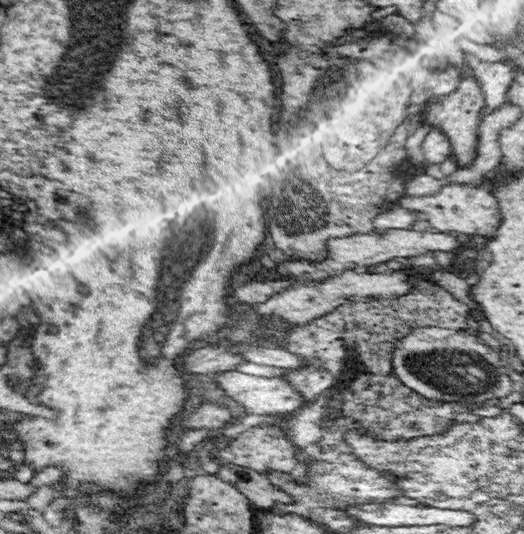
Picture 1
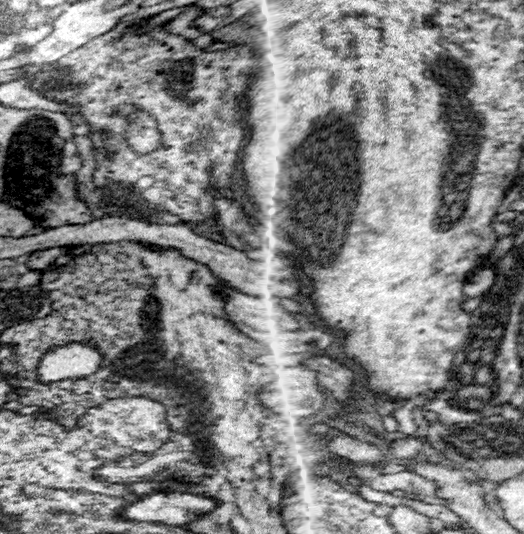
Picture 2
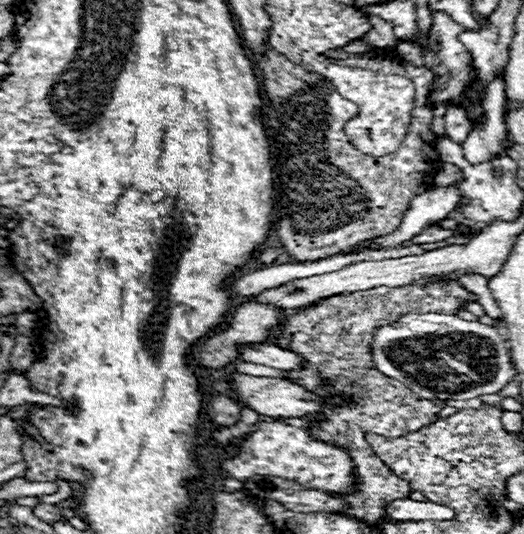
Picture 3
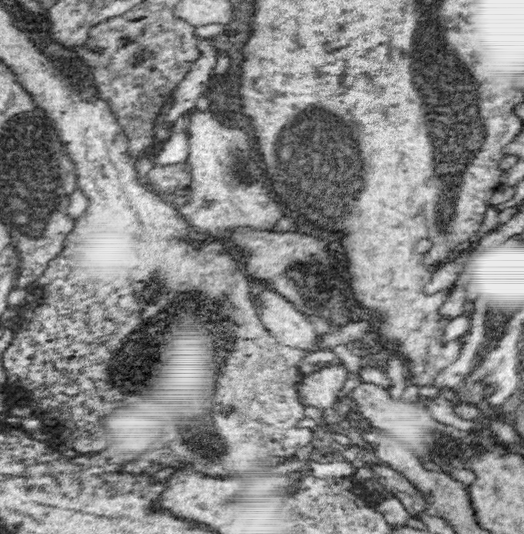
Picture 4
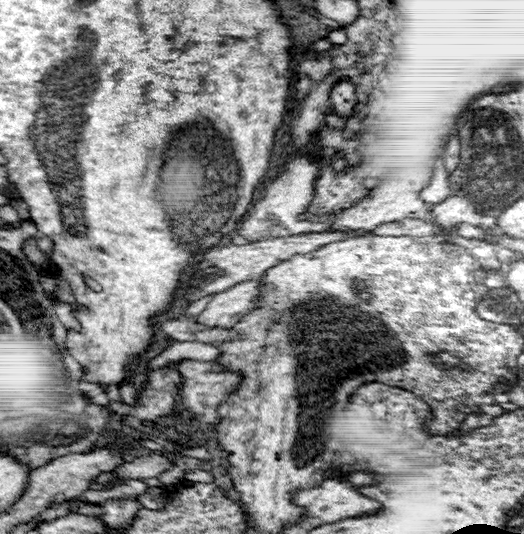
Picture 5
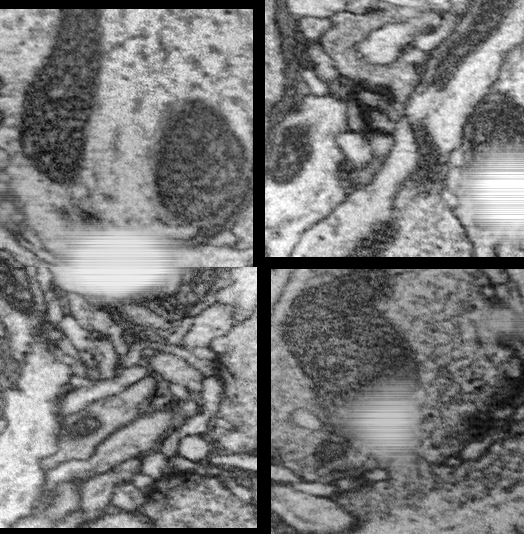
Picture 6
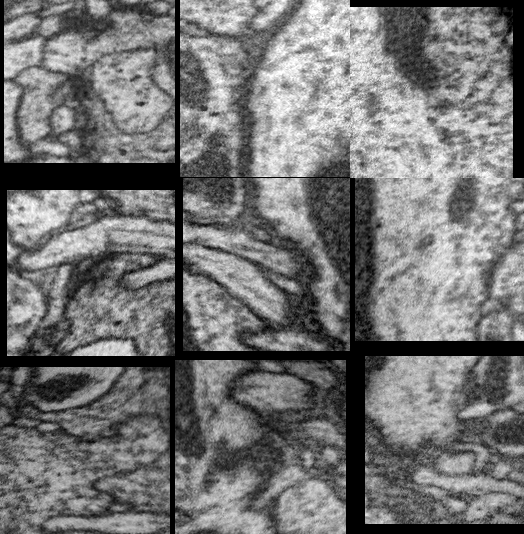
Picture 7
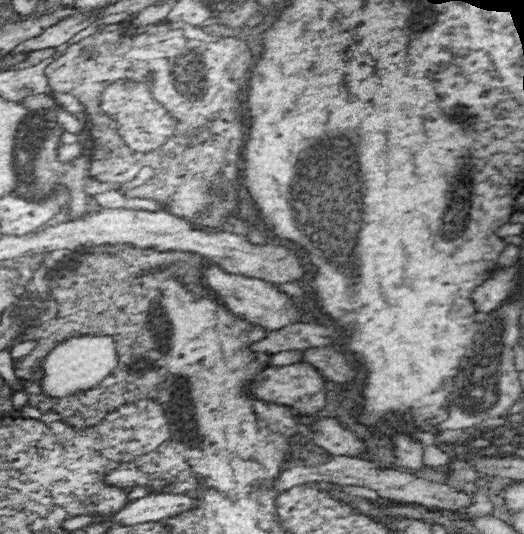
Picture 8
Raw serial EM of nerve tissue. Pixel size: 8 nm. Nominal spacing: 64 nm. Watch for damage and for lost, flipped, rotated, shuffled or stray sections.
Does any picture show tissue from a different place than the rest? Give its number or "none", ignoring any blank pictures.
none

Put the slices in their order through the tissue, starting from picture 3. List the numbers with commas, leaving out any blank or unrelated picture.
3, 1, 7, 8, 2, 5, 4, 6

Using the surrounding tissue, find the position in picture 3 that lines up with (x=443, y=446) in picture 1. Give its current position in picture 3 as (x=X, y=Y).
(x=435, y=440)

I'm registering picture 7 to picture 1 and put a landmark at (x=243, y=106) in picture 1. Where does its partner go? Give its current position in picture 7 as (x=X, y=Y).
(x=291, y=104)

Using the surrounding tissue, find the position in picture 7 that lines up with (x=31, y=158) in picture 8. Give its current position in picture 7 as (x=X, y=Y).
(x=26, y=134)

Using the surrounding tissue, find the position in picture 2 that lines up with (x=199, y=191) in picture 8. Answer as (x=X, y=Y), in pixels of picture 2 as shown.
(x=200, y=202)

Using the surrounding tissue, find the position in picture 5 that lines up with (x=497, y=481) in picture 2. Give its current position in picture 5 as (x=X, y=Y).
(x=20, y=466)

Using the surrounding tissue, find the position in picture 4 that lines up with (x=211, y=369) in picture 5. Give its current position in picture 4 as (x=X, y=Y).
(x=302, y=379)

